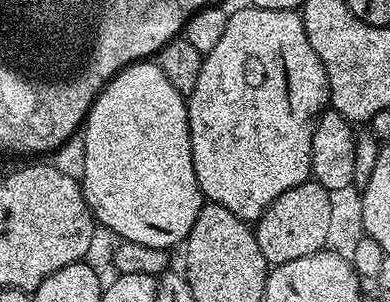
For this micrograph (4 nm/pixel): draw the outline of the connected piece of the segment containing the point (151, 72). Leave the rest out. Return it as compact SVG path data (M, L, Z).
M143 59L133 65L126 66L121 73L117 73L112 80L105 85L105 88L94 100L94 106L90 108L84 122L84 132L81 134L84 143L84 171L80 174L80 184L82 194L88 203L90 212L94 215L94 220L99 226L111 229L115 233L115 238L132 243L140 243L144 247L156 247L157 249L173 250L173 245L181 246L186 237L192 231L196 219L200 215L204 198L202 189L196 179L196 171L192 163L192 151L190 150L190 128L186 118L186 101L184 97L176 91L175 87L164 77L164 72L153 60Z

